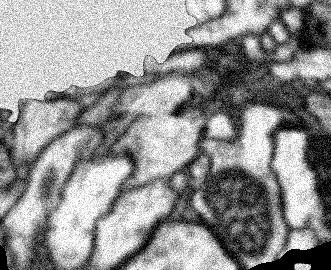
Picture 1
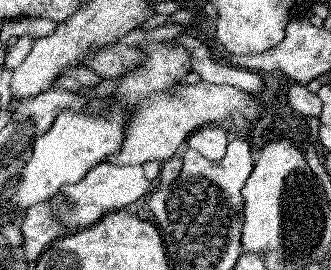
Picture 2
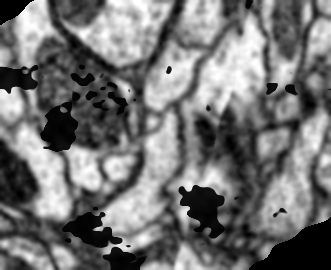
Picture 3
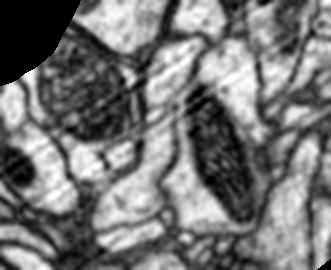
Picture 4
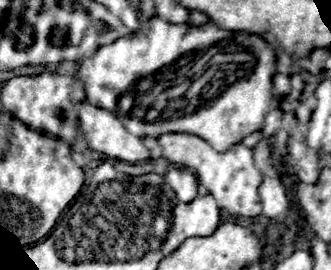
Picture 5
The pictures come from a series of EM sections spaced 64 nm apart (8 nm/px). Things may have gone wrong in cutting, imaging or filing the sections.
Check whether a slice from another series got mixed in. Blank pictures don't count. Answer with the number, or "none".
none

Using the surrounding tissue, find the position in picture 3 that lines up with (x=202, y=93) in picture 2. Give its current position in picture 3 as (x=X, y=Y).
(x=157, y=204)

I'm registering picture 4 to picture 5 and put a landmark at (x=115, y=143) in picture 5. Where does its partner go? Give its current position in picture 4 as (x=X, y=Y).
(x=157, y=85)

